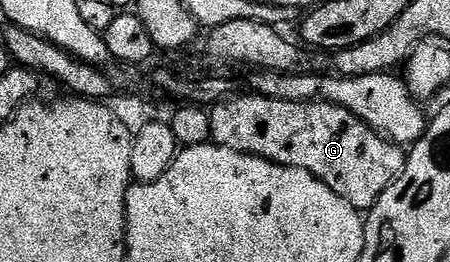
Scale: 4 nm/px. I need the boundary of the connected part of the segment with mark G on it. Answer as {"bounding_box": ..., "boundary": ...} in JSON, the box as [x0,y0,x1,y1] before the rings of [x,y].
{"bounding_box":[209,93,406,212],"boundary":[[[245,93],[225,98],[223,102],[216,102],[209,107],[212,124],[210,137],[214,145],[232,148],[241,154],[255,154],[281,166],[304,168],[304,172],[312,172],[312,176],[328,184],[328,188],[332,188],[336,196],[348,200],[348,204],[352,204],[359,212],[369,212],[406,166],[403,147],[396,142],[389,142],[368,124],[364,124],[364,120],[344,108],[333,106],[331,102],[272,100],[263,94]]]}

